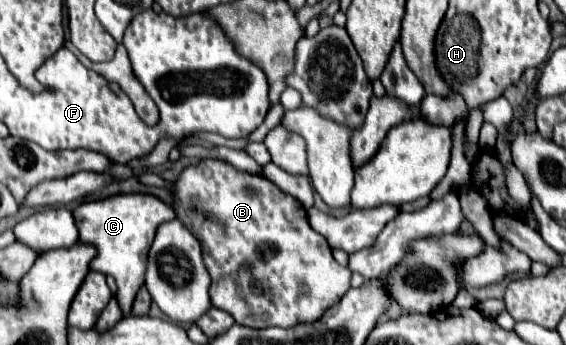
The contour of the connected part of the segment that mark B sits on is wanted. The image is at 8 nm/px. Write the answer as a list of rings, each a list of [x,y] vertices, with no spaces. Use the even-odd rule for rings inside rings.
[[[218,158],[200,160],[196,166],[186,166],[176,182],[166,182],[158,174],[144,174],[144,184],[166,188],[174,196],[174,212],[188,230],[200,240],[204,264],[212,276],[210,298],[216,308],[230,312],[236,324],[252,328],[268,326],[296,326],[302,322],[316,322],[328,308],[332,308],[350,288],[350,270],[340,266],[324,236],[312,230],[304,206],[290,194],[284,194],[276,184],[262,174],[236,170],[230,162]]]

